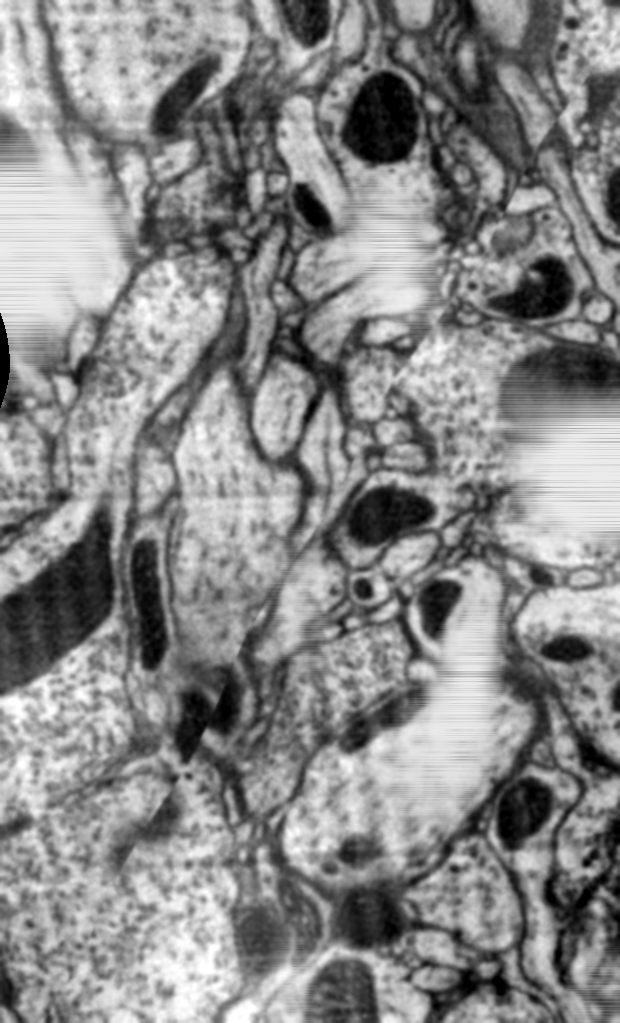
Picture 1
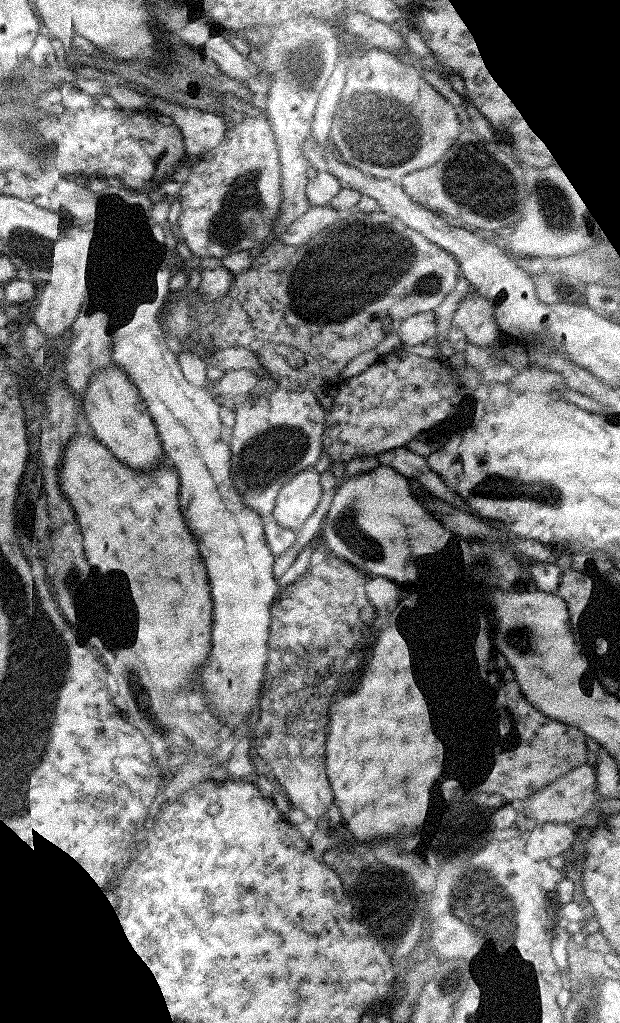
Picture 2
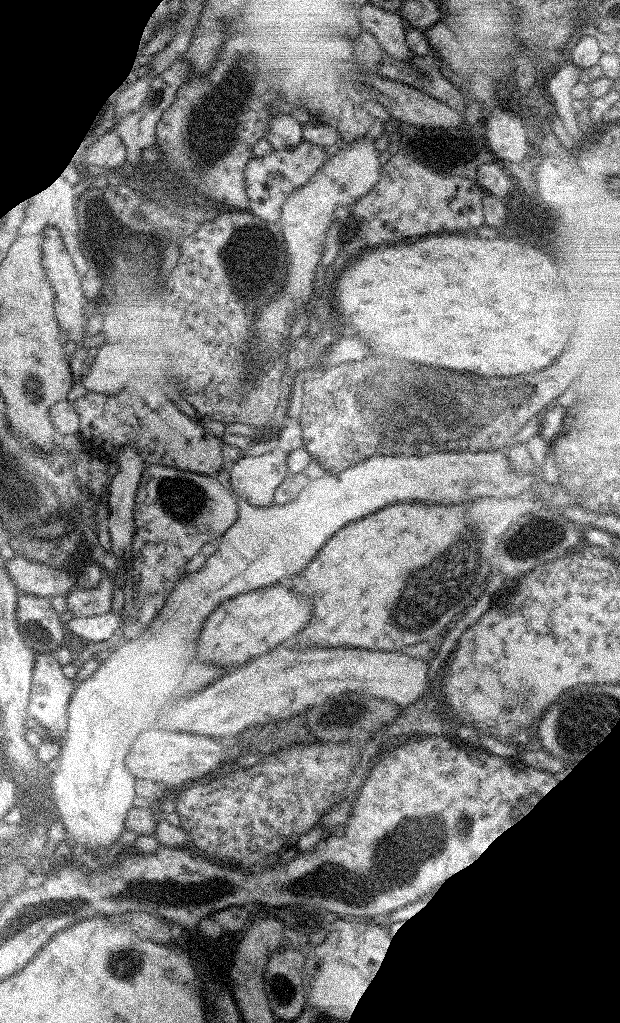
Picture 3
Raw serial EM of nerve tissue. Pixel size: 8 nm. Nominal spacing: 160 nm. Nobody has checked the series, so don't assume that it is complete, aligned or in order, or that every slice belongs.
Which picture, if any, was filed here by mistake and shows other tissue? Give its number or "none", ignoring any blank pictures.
none

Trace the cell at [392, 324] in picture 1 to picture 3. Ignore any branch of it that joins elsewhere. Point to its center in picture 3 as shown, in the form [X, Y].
[94, 789]

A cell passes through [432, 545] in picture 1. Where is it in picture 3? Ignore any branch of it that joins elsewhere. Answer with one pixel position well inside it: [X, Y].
[256, 479]

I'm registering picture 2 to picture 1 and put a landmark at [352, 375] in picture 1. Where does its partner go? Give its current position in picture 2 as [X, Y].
[153, 327]

